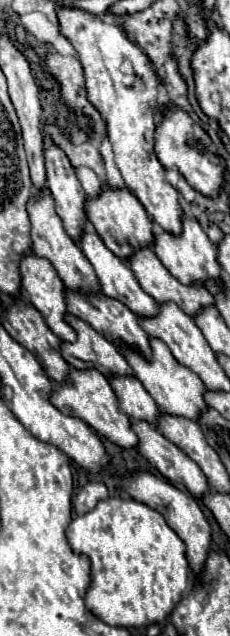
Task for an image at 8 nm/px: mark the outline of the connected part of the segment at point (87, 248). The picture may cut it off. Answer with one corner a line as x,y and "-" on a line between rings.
83,231
79,245
81,245
81,251
85,253
85,257
89,259
89,263
93,265
93,269
97,273
97,279
99,279
101,289
103,289
105,295
111,295
113,299
119,299
135,315
151,315
151,311
157,311
157,301
139,287
139,283
137,283
135,275
131,275
131,269
127,267
127,263
123,263
111,249
107,249
107,245
103,243
103,239
97,233

